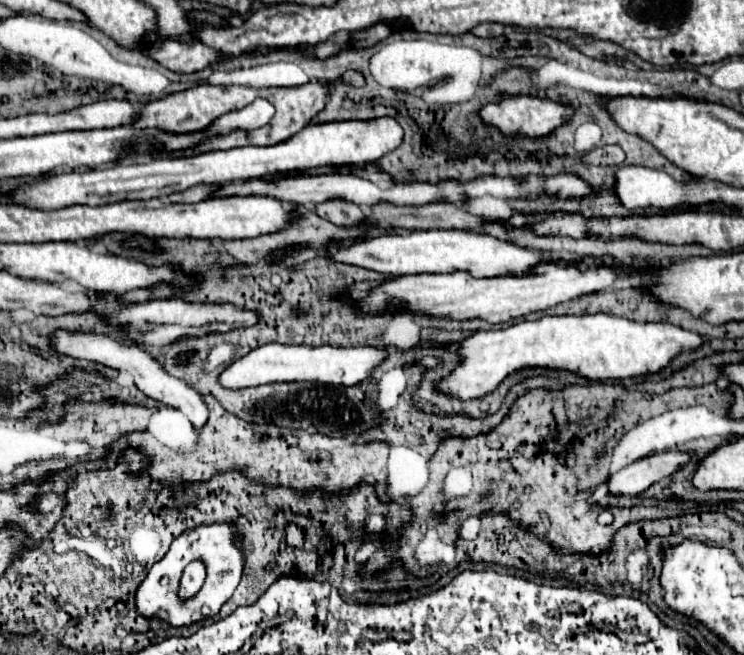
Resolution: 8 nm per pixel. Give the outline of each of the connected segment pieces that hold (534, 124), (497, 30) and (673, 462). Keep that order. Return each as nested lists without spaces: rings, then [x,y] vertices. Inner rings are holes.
[[[507,95],[501,103],[485,105],[481,117],[485,117],[489,125],[497,125],[501,133],[533,133],[533,137],[541,137],[541,133],[557,129],[557,125],[569,117],[569,109],[547,99]]]
[[[483,23],[473,28],[471,33],[482,38],[497,37],[504,33],[504,27],[498,23]]]
[[[659,453],[645,459],[639,459],[625,469],[611,473],[605,481],[611,495],[641,495],[647,487],[677,471],[683,463],[689,461],[687,453]]]

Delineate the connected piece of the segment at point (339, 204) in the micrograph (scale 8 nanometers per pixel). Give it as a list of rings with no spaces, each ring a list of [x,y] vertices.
[[[325,201],[317,207],[317,213],[321,219],[345,229],[355,229],[365,223],[365,215],[361,213],[361,209],[347,201]]]

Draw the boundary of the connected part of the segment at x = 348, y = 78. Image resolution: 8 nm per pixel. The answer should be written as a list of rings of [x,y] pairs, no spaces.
[[[345,71],[341,81],[347,83],[347,85],[353,85],[353,87],[363,87],[365,85],[365,77],[359,71]]]

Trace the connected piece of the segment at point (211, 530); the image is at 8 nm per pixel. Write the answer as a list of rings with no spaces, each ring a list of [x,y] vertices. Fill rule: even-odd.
[[[213,523],[213,525],[189,529],[171,543],[171,549],[167,551],[167,555],[149,569],[147,577],[139,585],[135,593],[137,613],[147,619],[163,619],[165,623],[171,623],[173,627],[185,627],[205,617],[213,617],[219,613],[221,605],[233,595],[235,587],[239,585],[243,565],[245,563],[243,563],[243,553],[239,543],[239,531],[235,525]],[[189,561],[203,561],[207,579],[197,595],[189,599],[181,599],[175,595],[175,591],[179,589],[179,579]]]

